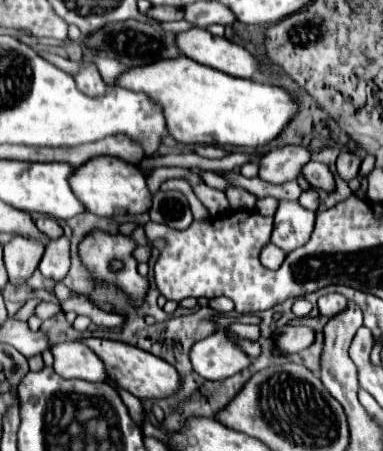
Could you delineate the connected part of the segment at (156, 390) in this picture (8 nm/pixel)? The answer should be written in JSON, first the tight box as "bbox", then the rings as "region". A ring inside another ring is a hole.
{"bbox":[82,339,180,399],"region":[[[84,339],[82,343],[86,343],[92,351],[96,351],[96,355],[104,361],[108,369],[108,377],[114,377],[120,387],[124,387],[138,399],[166,399],[180,389],[178,371],[170,363],[166,363],[164,359],[152,353],[146,353],[142,349],[136,349],[120,341],[108,341],[108,339]]]}

